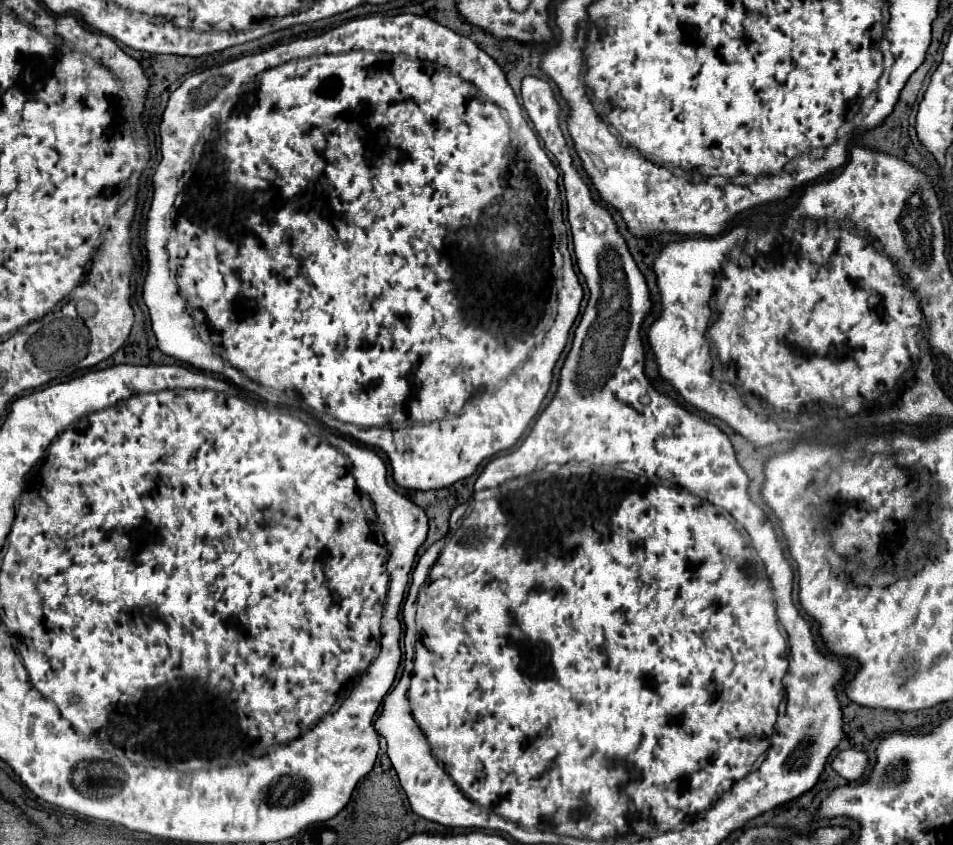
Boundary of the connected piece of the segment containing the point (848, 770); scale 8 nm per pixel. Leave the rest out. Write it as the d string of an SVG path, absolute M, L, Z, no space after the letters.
M850 749L850 751L840 751L840 753L832 759L832 769L834 769L840 777L844 777L846 781L856 781L856 779L862 777L866 763L868 763L866 753Z

